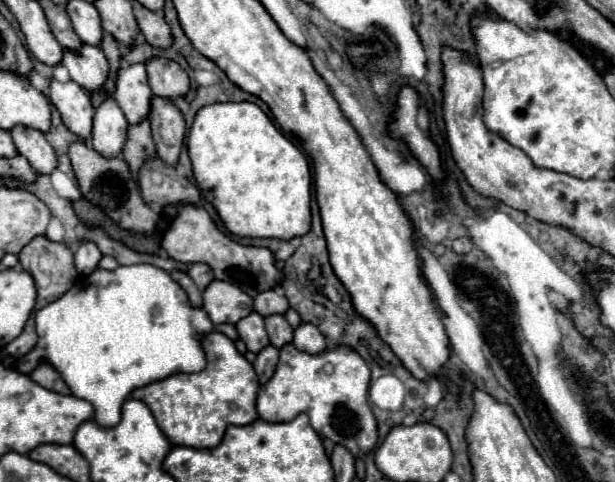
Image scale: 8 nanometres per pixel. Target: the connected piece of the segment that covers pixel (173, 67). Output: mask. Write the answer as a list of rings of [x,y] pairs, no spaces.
[[[153,57],[145,63],[145,67],[153,95],[175,101],[189,91],[189,75],[181,69],[179,63],[165,57]]]

